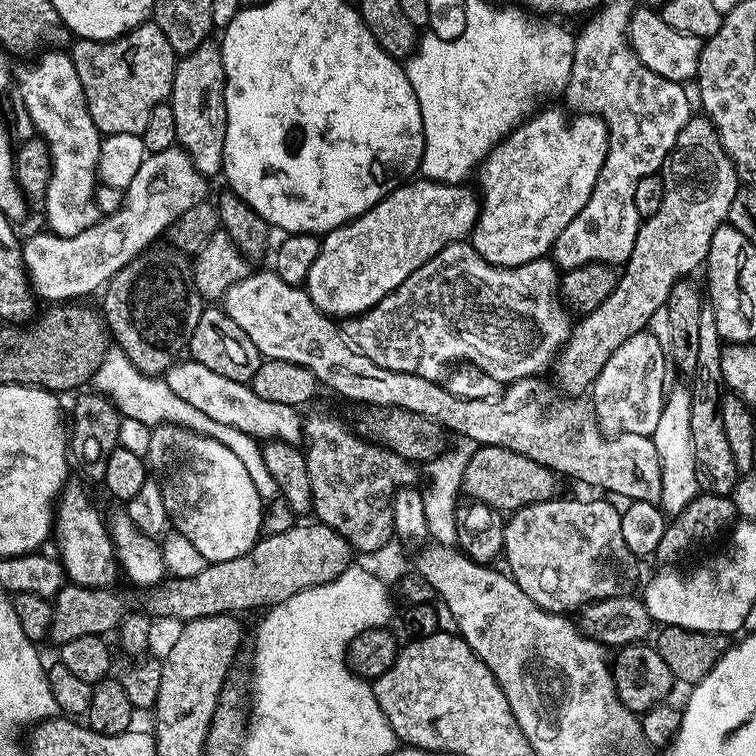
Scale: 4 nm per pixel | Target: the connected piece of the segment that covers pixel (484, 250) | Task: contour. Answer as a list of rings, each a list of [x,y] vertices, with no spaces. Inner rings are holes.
[[[556,108],[537,111],[505,136],[478,169],[482,191],[480,217],[472,227],[470,242],[488,264],[517,268],[526,262],[545,259],[566,226],[586,206],[608,153],[608,128],[595,114],[576,114],[568,121]]]

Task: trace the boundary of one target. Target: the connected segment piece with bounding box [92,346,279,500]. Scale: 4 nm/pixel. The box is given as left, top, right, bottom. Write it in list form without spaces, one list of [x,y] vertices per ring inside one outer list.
[[[109,347],[107,354],[104,355],[102,366],[93,376],[92,386],[99,394],[111,400],[123,416],[119,424],[119,445],[122,448],[131,450],[133,454],[147,457],[151,428],[160,424],[178,425],[180,428],[189,429],[200,436],[214,438],[228,450],[233,451],[246,466],[261,499],[273,499],[279,493],[275,479],[267,472],[261,445],[255,437],[207,417],[202,410],[195,409],[190,402],[183,401],[178,394],[170,390],[169,384],[163,378],[142,375],[120,348]]]

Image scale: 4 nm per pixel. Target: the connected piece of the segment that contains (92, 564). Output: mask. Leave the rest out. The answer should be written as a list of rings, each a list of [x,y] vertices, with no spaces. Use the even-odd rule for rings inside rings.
[[[69,479],[54,513],[54,544],[60,547],[58,559],[64,565],[65,577],[73,585],[84,588],[107,588],[115,585],[118,564],[114,559],[112,537],[108,535],[105,517],[92,505],[85,485],[79,479]]]

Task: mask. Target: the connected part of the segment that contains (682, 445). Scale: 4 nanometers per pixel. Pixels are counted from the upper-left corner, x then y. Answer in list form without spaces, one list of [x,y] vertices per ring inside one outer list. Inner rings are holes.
[[[669,387],[664,398],[662,415],[658,418],[658,426],[654,426],[651,434],[654,450],[658,450],[660,469],[662,470],[662,490],[658,503],[661,509],[668,514],[677,514],[686,510],[686,506],[701,491],[700,483],[696,477],[694,438],[690,434],[691,413],[691,391],[687,387]]]

